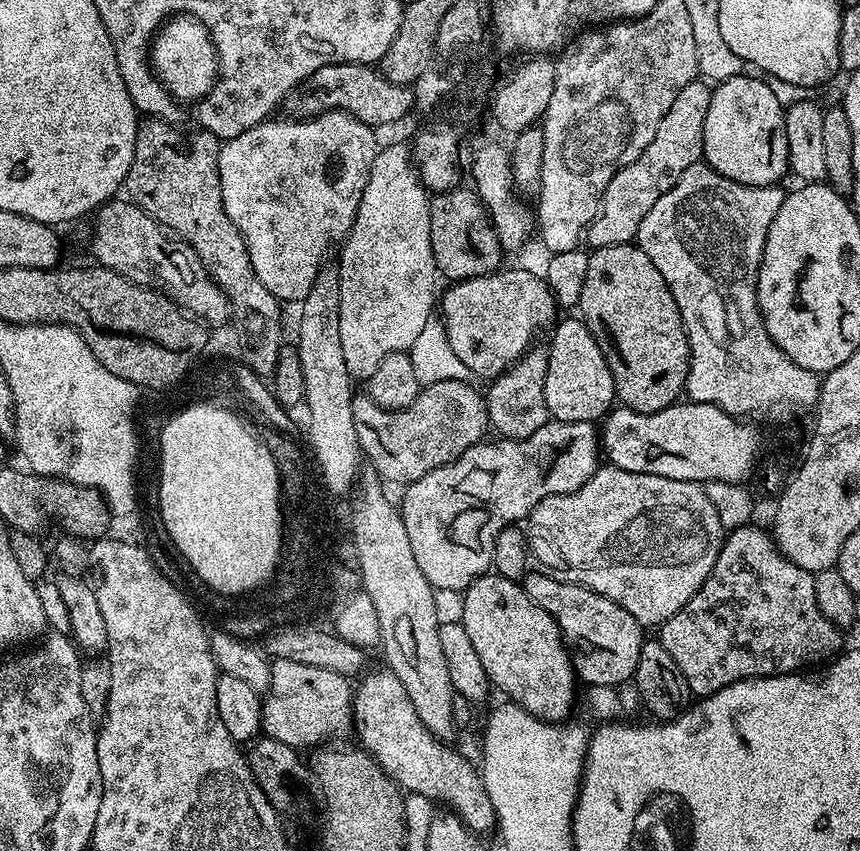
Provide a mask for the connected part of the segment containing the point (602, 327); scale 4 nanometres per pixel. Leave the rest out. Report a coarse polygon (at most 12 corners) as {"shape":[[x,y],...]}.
{"shape":[[635,243],[589,255],[578,312],[616,400],[681,399],[682,314]]}

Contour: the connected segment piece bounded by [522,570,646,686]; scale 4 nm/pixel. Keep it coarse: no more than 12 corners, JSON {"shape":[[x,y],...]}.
{"shape":[[529,571],[585,685],[635,677],[646,628],[586,586]]}

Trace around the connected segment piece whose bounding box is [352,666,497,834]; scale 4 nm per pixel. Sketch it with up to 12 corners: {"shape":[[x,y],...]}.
{"shape":[[380,666],[352,698],[359,743],[397,788],[497,827],[477,765],[426,730]]}

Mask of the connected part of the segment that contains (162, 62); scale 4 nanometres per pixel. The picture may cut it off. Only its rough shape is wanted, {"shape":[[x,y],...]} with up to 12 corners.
{"shape":[[183,14],[153,37],[150,63],[173,99],[211,92],[212,37]]}

